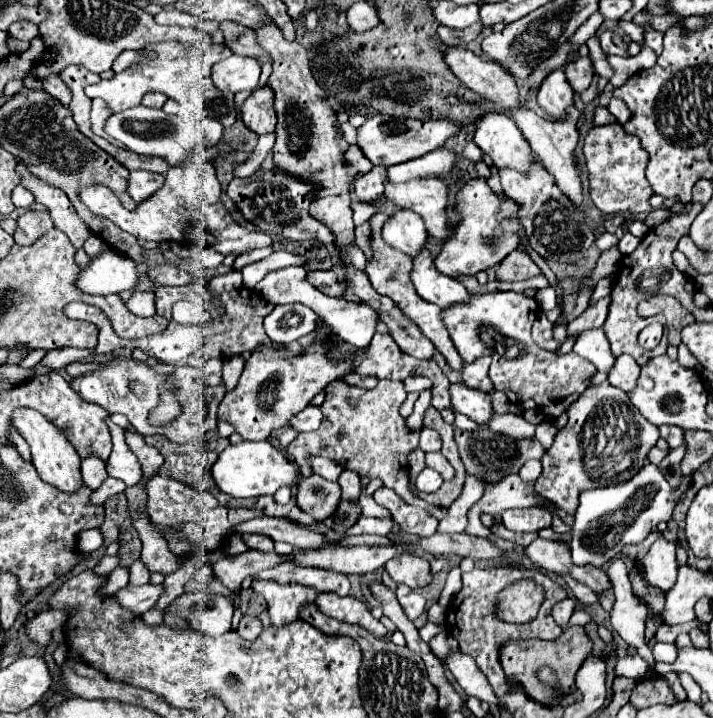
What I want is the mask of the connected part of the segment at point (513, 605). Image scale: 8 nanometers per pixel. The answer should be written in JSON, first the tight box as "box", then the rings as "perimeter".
{"box":[497,579,543,623],"perimeter":[[[523,579],[501,591],[497,615],[509,623],[525,623],[535,619],[541,603],[543,603],[543,589],[533,581]]]}

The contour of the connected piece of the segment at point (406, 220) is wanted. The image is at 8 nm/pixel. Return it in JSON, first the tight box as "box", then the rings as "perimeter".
{"box":[381,209,427,257],"perimeter":[[[397,209],[385,221],[381,229],[381,237],[393,249],[415,257],[419,249],[425,245],[427,229],[417,213],[407,211],[407,209]]]}

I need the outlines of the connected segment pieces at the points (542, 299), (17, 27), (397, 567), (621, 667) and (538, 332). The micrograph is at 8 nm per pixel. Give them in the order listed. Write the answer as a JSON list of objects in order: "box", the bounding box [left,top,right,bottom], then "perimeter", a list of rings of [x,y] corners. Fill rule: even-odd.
[{"box":[535,289,557,309],"perimeter":[[[539,289],[535,297],[537,297],[537,303],[541,309],[555,309],[557,307],[557,293],[553,289]]]},{"box":[9,21,37,41],"perimeter":[[[15,21],[11,27],[9,27],[9,33],[17,39],[23,39],[23,41],[31,41],[37,33],[37,25],[29,25],[29,21]]]},{"box":[385,553,431,589],"perimeter":[[[403,553],[385,563],[385,571],[395,583],[403,583],[411,589],[421,589],[431,581],[429,561],[415,557],[411,553]]]},{"box":[615,655,648,677],"perimeter":[[[639,655],[627,656],[626,658],[621,659],[621,661],[617,661],[615,673],[617,673],[617,675],[639,677],[639,675],[645,675],[648,668],[648,663]]]},{"box":[531,315,559,351],"perimeter":[[[539,315],[537,321],[533,323],[533,331],[531,331],[531,337],[537,345],[541,345],[541,349],[549,349],[549,351],[555,351],[559,345],[557,341],[553,339],[553,325],[545,319],[545,315]]]}]

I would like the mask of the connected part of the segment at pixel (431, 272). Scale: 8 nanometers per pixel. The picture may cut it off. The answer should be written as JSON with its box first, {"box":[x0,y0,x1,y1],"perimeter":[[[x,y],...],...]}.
{"box":[411,249,469,309],"perimeter":[[[421,249],[421,253],[413,259],[411,281],[425,301],[431,301],[441,309],[469,299],[467,289],[457,279],[449,279],[445,277],[445,273],[437,273],[429,249]]]}

